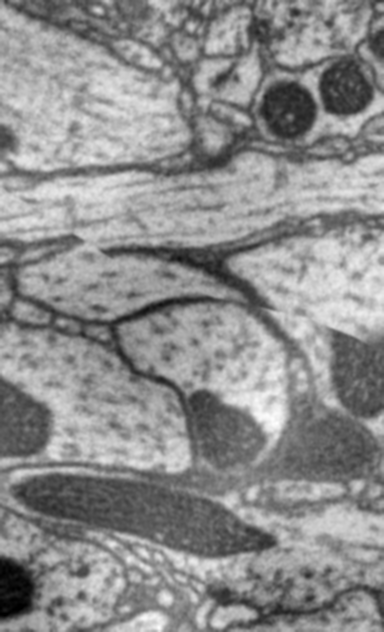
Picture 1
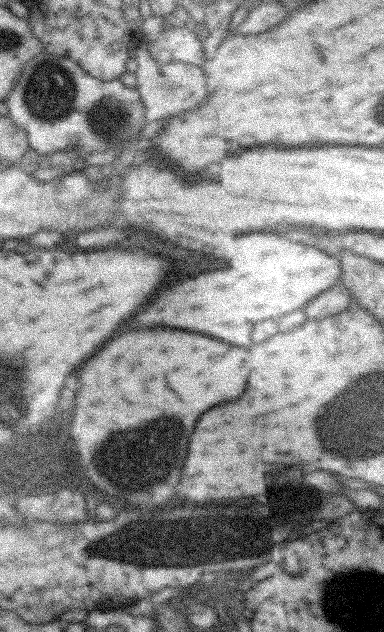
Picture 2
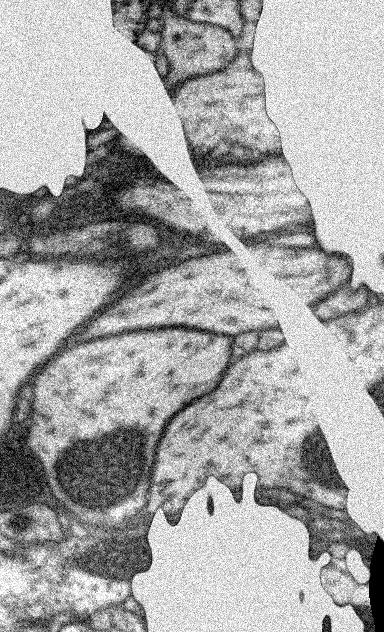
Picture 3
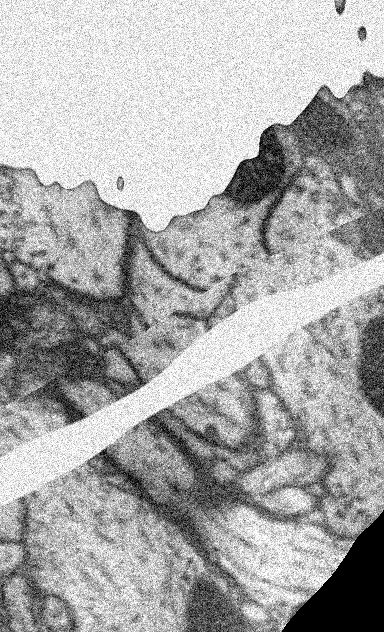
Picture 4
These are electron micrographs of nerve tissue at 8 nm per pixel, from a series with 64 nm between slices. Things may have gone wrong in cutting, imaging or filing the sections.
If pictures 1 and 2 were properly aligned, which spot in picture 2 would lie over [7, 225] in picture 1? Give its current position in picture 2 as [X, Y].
[357, 213]

